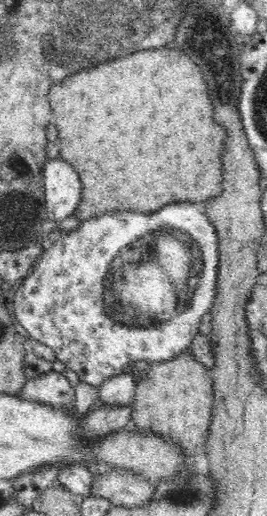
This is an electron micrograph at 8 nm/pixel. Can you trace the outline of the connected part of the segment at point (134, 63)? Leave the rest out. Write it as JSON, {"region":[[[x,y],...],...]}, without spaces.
{"region":[[[161,47],[145,50],[145,52],[135,52],[131,56],[121,58],[121,60],[105,62],[101,66],[71,74],[61,84],[53,85],[49,89],[48,101],[55,115],[55,124],[59,128],[59,138],[63,140],[63,142],[59,142],[59,150],[61,150],[59,158],[67,160],[79,172],[79,180],[83,184],[83,192],[80,194],[80,201],[74,214],[79,221],[101,217],[105,212],[145,212],[147,214],[147,212],[159,210],[165,204],[203,202],[203,200],[209,200],[209,198],[221,194],[223,169],[222,153],[219,154],[219,152],[223,150],[227,131],[220,124],[217,126],[213,122],[214,108],[201,69],[190,59],[189,55],[172,47],[171,50],[167,50],[167,48]]]}

